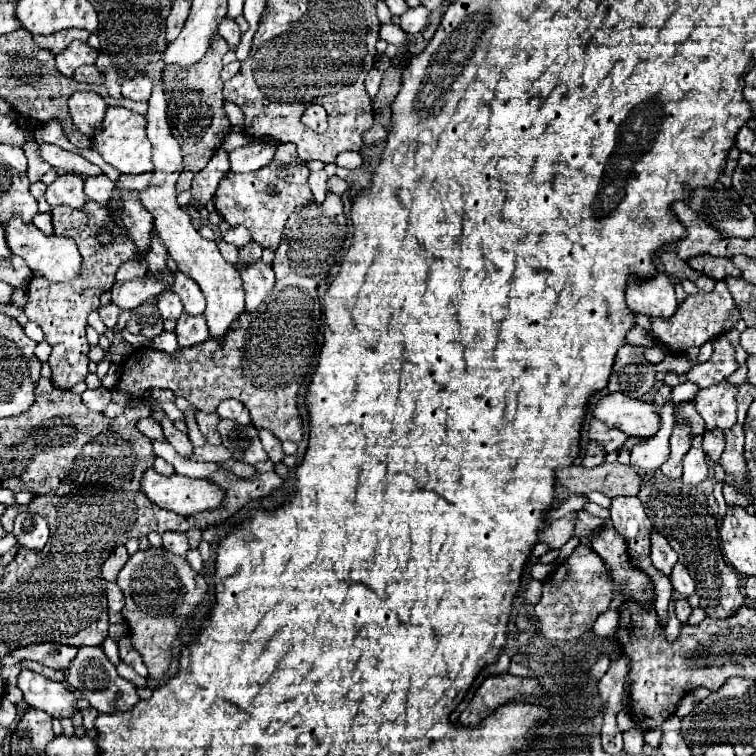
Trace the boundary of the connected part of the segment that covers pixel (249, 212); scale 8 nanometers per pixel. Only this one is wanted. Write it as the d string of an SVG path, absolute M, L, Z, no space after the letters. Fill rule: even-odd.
M299 160L297 164L269 164L249 174L229 172L215 192L215 208L225 218L229 226L245 226L251 232L251 240L261 244L261 248L271 248L273 252L279 248L279 242L285 232L287 218L313 202L313 194L309 190L307 178L311 170ZM267 188L275 188L271 194Z

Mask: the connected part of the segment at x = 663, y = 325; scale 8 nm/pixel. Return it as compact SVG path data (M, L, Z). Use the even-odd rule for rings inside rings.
M717 282L713 292L709 292L709 294L699 290L695 296L687 296L685 302L679 304L677 312L673 316L669 316L667 320L665 318L651 318L651 334L671 354L685 354L689 348L701 346L703 342L733 330L737 320L739 320L739 312L737 312L731 292L727 290L725 282Z

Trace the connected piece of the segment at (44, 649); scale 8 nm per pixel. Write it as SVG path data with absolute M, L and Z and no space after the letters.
M43 642L43 644L29 644L25 648L17 648L13 652L13 656L17 656L19 660L39 662L43 666L49 666L49 668L65 672L65 668L69 668L69 664L71 664L73 656L77 656L77 652L79 652L77 646Z

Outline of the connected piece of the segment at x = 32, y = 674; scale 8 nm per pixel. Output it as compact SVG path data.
M23 670L17 686L29 706L39 708L53 718L71 718L77 712L75 694L57 680L49 680L35 670Z

